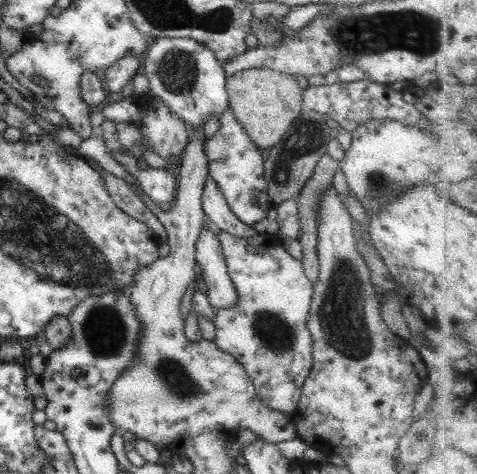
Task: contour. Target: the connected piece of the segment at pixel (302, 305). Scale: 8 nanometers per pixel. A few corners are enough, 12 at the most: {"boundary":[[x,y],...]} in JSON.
{"boundary":[[277,234],[215,235],[239,299],[213,342],[291,415],[312,282]]}

